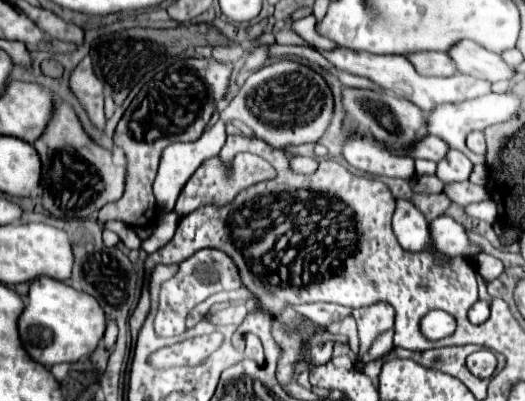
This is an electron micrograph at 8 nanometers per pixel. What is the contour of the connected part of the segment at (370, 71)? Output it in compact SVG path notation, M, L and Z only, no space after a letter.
M334 48L334 50L318 50L332 66L336 66L338 70L346 70L354 76L362 76L372 80L374 84L378 84L380 88L406 98L410 102L414 102L418 108L422 108L424 112L430 112L430 108L434 108L434 104L442 104L442 102L462 102L466 98L470 98L472 92L490 92L490 84L486 80L476 80L472 76L466 74L454 74L450 78L428 78L428 76L420 76L414 66L406 60L406 56L392 56L392 54L370 54L370 52L356 52L350 48Z

